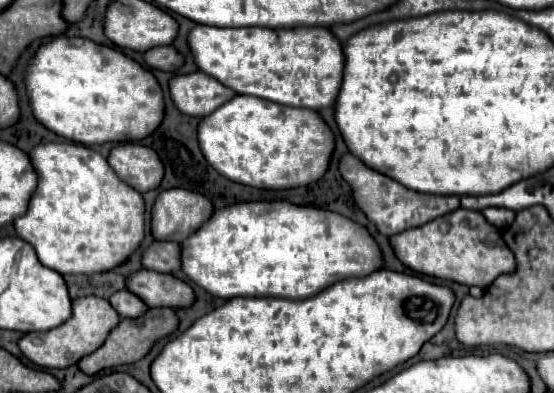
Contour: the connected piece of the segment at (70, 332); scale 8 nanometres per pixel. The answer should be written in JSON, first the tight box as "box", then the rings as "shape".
{"box":[19,296,119,368],"shape":[[[87,296],[73,300],[73,316],[59,328],[53,328],[49,332],[31,332],[25,334],[19,342],[21,352],[37,366],[41,368],[67,368],[77,364],[83,356],[89,356],[95,352],[95,348],[103,346],[109,332],[119,324],[119,314],[105,298]]]}

